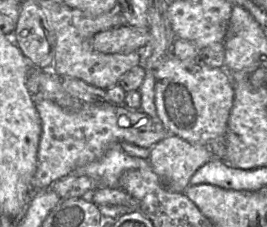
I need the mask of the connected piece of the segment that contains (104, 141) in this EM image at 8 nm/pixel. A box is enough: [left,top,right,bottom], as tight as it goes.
[31,99,169,191]

